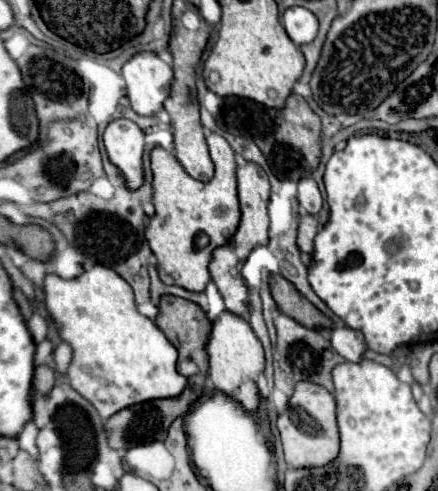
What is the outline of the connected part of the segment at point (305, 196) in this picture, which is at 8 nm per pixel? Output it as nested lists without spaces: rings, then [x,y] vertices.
[[[303,178],[299,182],[297,198],[299,198],[299,204],[313,216],[319,214],[321,208],[323,208],[323,196],[321,196],[321,192],[319,192],[319,188],[317,188],[313,178]]]

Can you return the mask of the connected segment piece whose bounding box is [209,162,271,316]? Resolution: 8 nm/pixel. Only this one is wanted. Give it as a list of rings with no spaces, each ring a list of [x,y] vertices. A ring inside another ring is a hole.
[[[247,162],[245,166],[237,168],[237,182],[239,182],[239,204],[241,204],[241,224],[237,234],[229,240],[229,244],[217,248],[213,252],[213,260],[209,264],[209,272],[213,282],[217,284],[225,306],[229,312],[237,314],[237,316],[245,316],[249,312],[249,290],[245,286],[245,280],[241,276],[241,268],[243,262],[249,258],[249,254],[257,248],[257,246],[265,246],[269,242],[269,214],[267,214],[267,202],[271,196],[271,184],[267,180],[267,174],[263,172],[261,166]]]

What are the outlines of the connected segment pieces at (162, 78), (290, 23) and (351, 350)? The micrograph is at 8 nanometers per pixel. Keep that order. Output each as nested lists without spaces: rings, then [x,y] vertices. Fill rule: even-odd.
[[[141,52],[123,66],[127,82],[127,96],[131,108],[141,116],[157,116],[163,102],[169,98],[173,84],[173,70],[159,56]]]
[[[293,6],[293,8],[285,10],[285,14],[281,18],[281,24],[283,24],[287,36],[297,46],[311,42],[317,36],[317,28],[319,28],[317,18],[307,8],[299,8],[299,6]]]
[[[351,328],[331,330],[331,344],[349,362],[361,362],[367,352],[365,338],[361,336],[361,332],[351,330]]]

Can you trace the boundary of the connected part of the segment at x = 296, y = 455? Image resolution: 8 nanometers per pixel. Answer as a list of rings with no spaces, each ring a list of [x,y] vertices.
[[[311,382],[297,384],[289,400],[289,410],[279,416],[277,426],[283,440],[285,460],[291,468],[323,468],[337,460],[341,448],[337,428],[337,404],[333,394],[329,394],[325,388]]]

